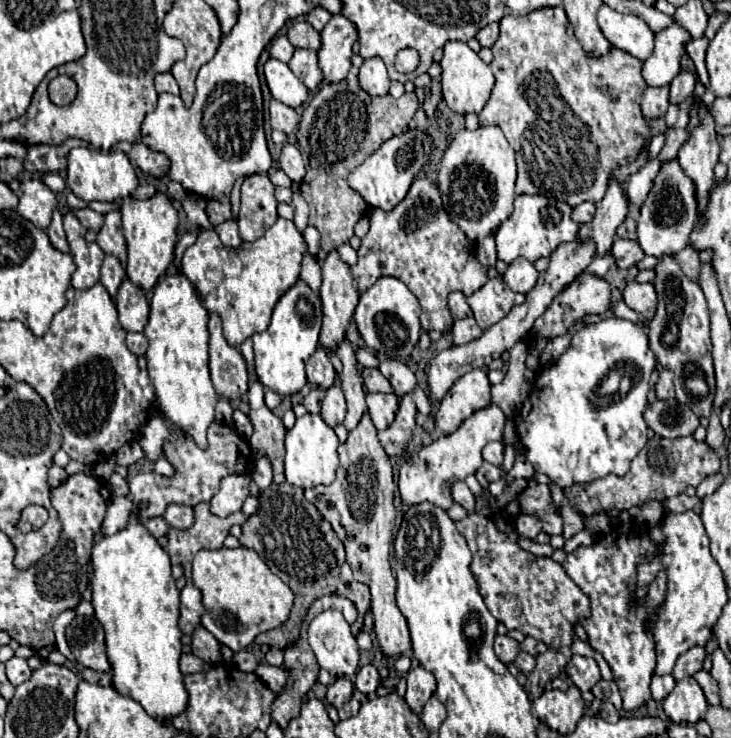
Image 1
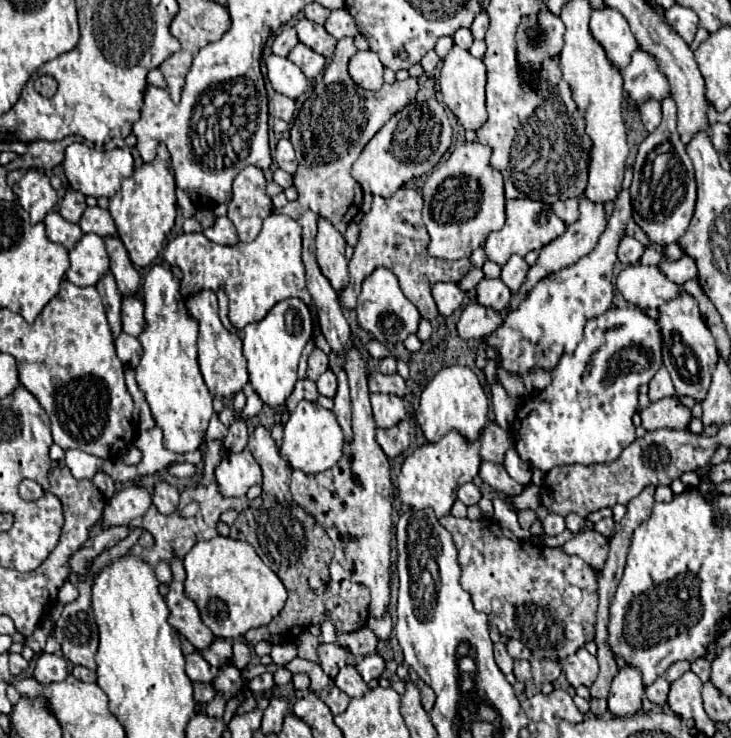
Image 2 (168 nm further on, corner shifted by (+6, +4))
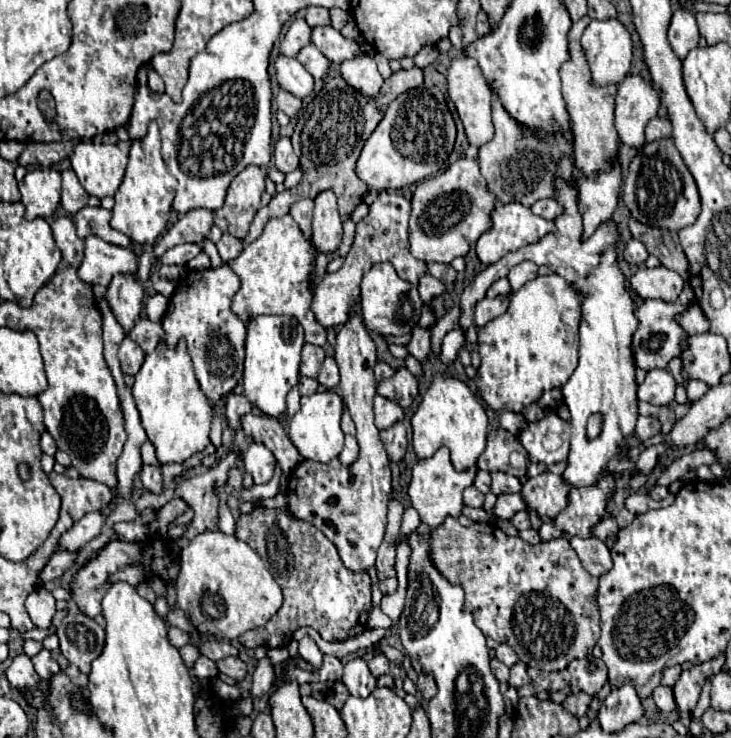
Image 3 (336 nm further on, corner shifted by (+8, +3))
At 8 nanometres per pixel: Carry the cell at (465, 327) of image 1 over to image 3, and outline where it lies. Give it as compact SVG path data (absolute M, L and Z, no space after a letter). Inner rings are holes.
M511 293L505 295L505 297L495 297L495 299L485 297L485 299L481 299L477 303L477 307L475 307L475 325L483 327L491 319L503 315L507 311L507 307L509 307L509 297L511 297Z

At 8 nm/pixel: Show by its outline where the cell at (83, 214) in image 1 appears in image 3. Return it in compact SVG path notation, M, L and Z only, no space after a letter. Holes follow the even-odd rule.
M83 207L81 211L77 211L73 215L73 221L75 221L75 227L77 227L77 235L81 239L89 237L89 235L97 235L113 245L121 245L121 247L129 247L131 245L131 239L121 233L121 231L115 231L111 225L109 225L109 219L111 219L111 211L103 209L103 207Z

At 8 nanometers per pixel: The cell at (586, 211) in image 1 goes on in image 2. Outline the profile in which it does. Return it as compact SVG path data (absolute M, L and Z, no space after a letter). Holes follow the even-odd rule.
M567 198L567 200L559 200L551 206L555 210L555 214L565 222L565 224L573 224L579 218L579 200L577 198Z

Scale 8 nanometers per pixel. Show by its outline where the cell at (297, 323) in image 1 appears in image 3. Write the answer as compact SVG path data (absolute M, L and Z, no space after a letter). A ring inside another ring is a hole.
M261 315L249 321L243 371L244 395L263 415L285 413L285 397L299 381L299 353L303 347L303 327L295 317Z

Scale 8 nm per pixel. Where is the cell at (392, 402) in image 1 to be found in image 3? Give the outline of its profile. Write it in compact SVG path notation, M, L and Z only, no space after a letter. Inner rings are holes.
M375 395L375 425L377 429L387 429L393 423L403 421L403 409L399 403Z

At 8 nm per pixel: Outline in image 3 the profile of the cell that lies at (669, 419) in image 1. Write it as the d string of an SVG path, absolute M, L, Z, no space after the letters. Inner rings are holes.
M639 417L639 421L637 421L637 429L635 429L635 435L641 439L641 441L645 441L645 439L649 439L649 437L653 437L653 435L657 435L657 433L661 433L661 425L659 425L659 419L657 417Z

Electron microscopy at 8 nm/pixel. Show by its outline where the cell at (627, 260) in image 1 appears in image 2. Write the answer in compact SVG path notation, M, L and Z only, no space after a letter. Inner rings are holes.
M623 236L623 240L619 242L619 250L617 250L617 258L623 266L629 266L629 264L637 264L641 254L643 254L645 246L641 242L637 242L635 238L629 238L629 236Z

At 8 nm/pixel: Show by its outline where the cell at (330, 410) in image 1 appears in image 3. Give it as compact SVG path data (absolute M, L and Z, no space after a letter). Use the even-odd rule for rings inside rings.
M325 357L321 373L319 373L319 383L327 389L335 389L339 385L339 369L333 357Z

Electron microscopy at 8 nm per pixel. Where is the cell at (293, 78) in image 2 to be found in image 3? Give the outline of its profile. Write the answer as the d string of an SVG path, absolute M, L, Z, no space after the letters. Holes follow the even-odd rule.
M279 55L275 61L275 71L281 89L293 93L295 97L303 99L313 91L313 77L297 59Z

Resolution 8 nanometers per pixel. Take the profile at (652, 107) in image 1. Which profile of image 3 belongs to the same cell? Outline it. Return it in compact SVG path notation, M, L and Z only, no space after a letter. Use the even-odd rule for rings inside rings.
M651 119L645 127L645 135L647 135L647 141L659 141L663 137L671 137L671 123L669 119Z

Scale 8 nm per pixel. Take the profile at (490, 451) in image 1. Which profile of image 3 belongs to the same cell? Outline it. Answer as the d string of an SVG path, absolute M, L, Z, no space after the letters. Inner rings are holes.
M499 427L499 429L489 433L487 449L481 453L481 457L477 461L477 467L483 469L483 471L489 471L489 473L503 471L503 473L509 473L509 475L525 477L525 469L515 469L509 463L511 453L521 451L521 449L523 449L523 445L519 443L517 435Z

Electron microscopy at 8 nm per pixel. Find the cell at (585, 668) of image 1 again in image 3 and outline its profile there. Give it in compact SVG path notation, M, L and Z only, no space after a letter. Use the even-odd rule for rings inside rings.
M589 655L585 659L575 659L569 663L567 671L571 673L577 687L589 695L597 695L607 681L607 667L601 659Z

